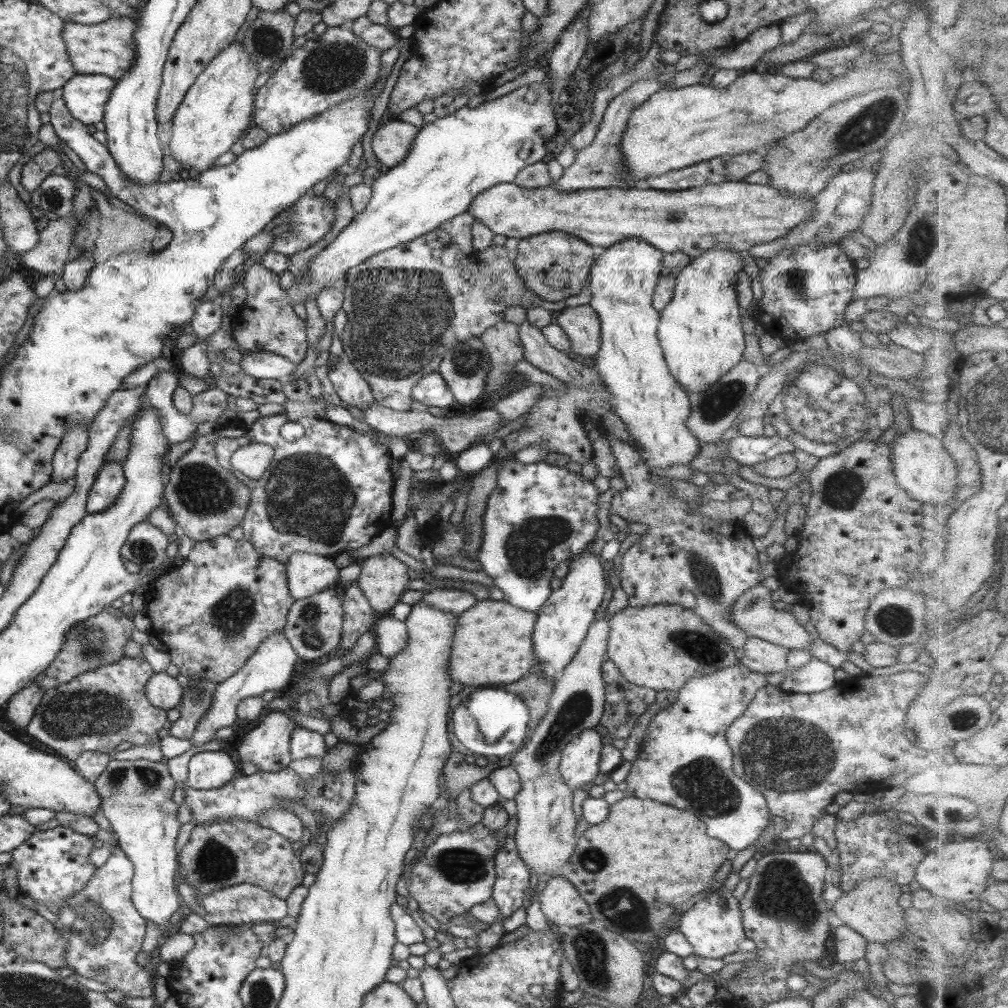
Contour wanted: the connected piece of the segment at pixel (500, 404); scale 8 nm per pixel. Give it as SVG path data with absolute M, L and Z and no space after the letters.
M529 383L527 387L512 395L496 400L490 407L494 407L505 418L506 424L529 412L543 392L545 392L543 385Z

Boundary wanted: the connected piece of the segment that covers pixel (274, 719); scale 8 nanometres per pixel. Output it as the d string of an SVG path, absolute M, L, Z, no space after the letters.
M273 711L257 727L244 733L238 755L264 772L278 772L288 767L293 760L290 736L297 725L283 711Z

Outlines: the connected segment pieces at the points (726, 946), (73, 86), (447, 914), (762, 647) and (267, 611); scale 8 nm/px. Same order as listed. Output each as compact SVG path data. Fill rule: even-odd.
M720 886L708 896L696 899L679 918L678 930L694 947L695 954L704 958L723 958L739 951L738 944L747 936L743 929L743 918L739 901L732 891Z
M75 74L61 89L71 115L85 124L102 122L116 81L103 74Z
M482 823L473 824L467 831L458 830L450 834L441 834L414 863L410 880L406 884L407 896L419 911L428 912L439 923L450 923L453 916L464 914L473 906L493 898L493 886L497 877L495 856L498 852L496 832L486 828Z
M748 637L740 656L741 663L750 671L761 674L782 674L787 670L786 656L790 650L760 638Z
M222 535L218 538L213 538L212 540L197 541L194 548L191 550L189 557L184 560L182 565L171 567L147 585L144 597L146 600L144 611L146 616L151 620L149 633L156 636L156 638L158 638L158 640L160 640L167 648L166 654L170 655L171 662L180 669L180 673L188 679L206 678L206 680L212 680L212 682L216 684L228 680L230 676L234 676L240 669L244 669L244 665L248 662L248 659L251 658L254 652L256 652L260 643L269 636L272 636L275 632L283 630L286 626L290 607L295 601L290 594L285 564L282 564L273 558L268 558L264 554L258 554L258 551L247 540L244 540L243 538L234 540L228 535Z

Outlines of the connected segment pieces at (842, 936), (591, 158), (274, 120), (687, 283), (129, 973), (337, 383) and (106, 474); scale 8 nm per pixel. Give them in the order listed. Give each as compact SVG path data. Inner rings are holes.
M844 924L833 930L834 946L836 947L836 961L852 964L862 960L866 954L867 940L855 930Z
M659 62L657 72L650 78L643 78L635 82L630 88L627 88L622 94L610 101L608 108L605 110L602 122L599 124L598 132L596 132L593 143L586 148L580 150L575 155L574 163L565 168L560 179L552 181L552 186L556 187L558 192L564 194L572 194L576 190L592 190L592 189L608 189L610 187L618 188L634 188L639 186L640 181L633 179L632 175L627 173L625 164L623 163L623 150L621 149L621 140L627 127L633 108L642 104L646 99L650 98L650 94L656 92L656 78L664 72L666 62Z
M349 25L328 27L322 36L307 40L305 45L293 50L270 79L256 90L253 112L256 128L266 131L269 136L272 136L292 129L303 120L325 113L326 110L350 98L366 85L371 85L373 80L378 78L381 55L382 51L368 46L351 31Z
M711 248L694 259L690 258L690 265L684 267L678 272L678 276L675 276L677 280L675 293L670 304L661 312L657 336L670 374L678 380L677 383L681 384L688 395L710 388L743 359L745 339L740 321L742 312L738 306L735 290L736 274L740 270L744 271L744 265L739 251Z
M111 847L110 858L96 871L96 874L87 882L84 890L73 894L71 898L65 900L65 904L59 910L59 919L53 924L66 940L66 961L69 968L73 968L74 974L80 974L84 978L92 978L98 982L107 984L112 991L122 991L128 997L148 998L154 997L154 982L152 976L144 969L144 966L136 963L137 953L142 948L144 934L146 934L146 920L136 910L132 902L134 876L134 865L124 854L120 847ZM102 900L102 902L100 902ZM84 902L98 902L104 908L104 914L110 916L112 926L110 934L104 938L102 944L86 944L78 934L72 932L72 924L76 916L70 916L70 908L76 908ZM67 904L70 904L68 906Z
M338 362L329 368L328 376L342 402L360 409L376 401L371 386L352 363Z
M116 461L104 463L90 487L85 506L87 513L96 514L106 510L119 497L124 484L123 465Z

